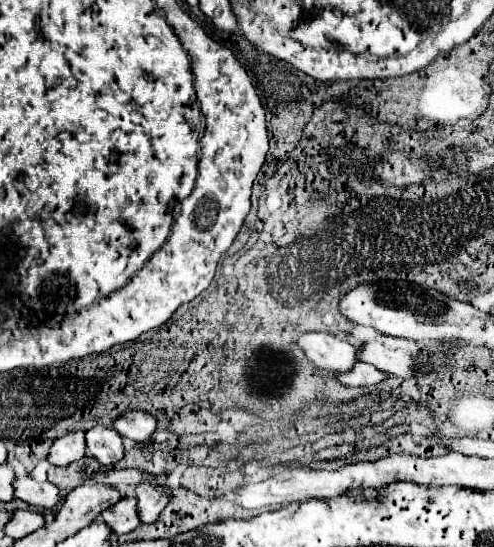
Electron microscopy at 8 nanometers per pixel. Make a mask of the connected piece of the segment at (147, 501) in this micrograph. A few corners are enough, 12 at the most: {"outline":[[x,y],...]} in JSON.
{"outline":[[135,486],[137,514],[155,522],[169,502],[167,488]]}

